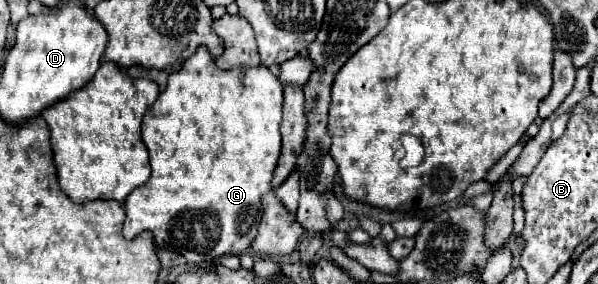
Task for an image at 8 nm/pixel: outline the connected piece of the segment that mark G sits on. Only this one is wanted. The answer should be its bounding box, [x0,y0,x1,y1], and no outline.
[123,48,283,264]

